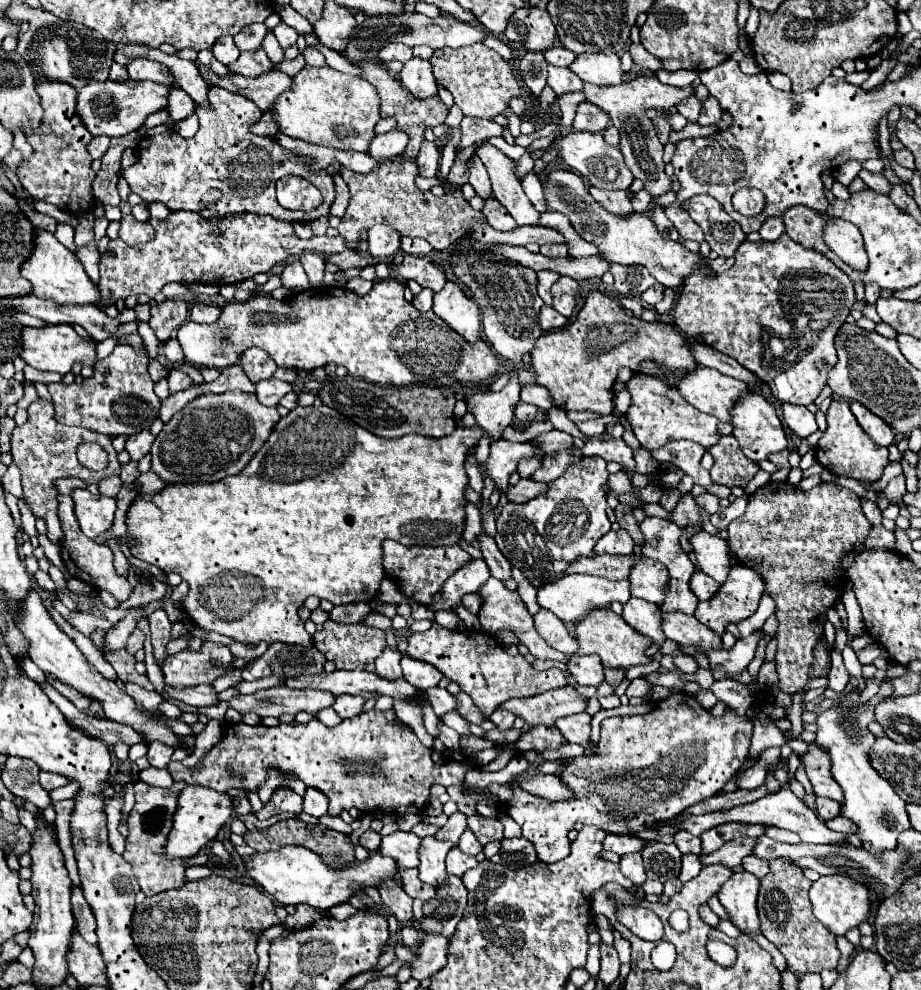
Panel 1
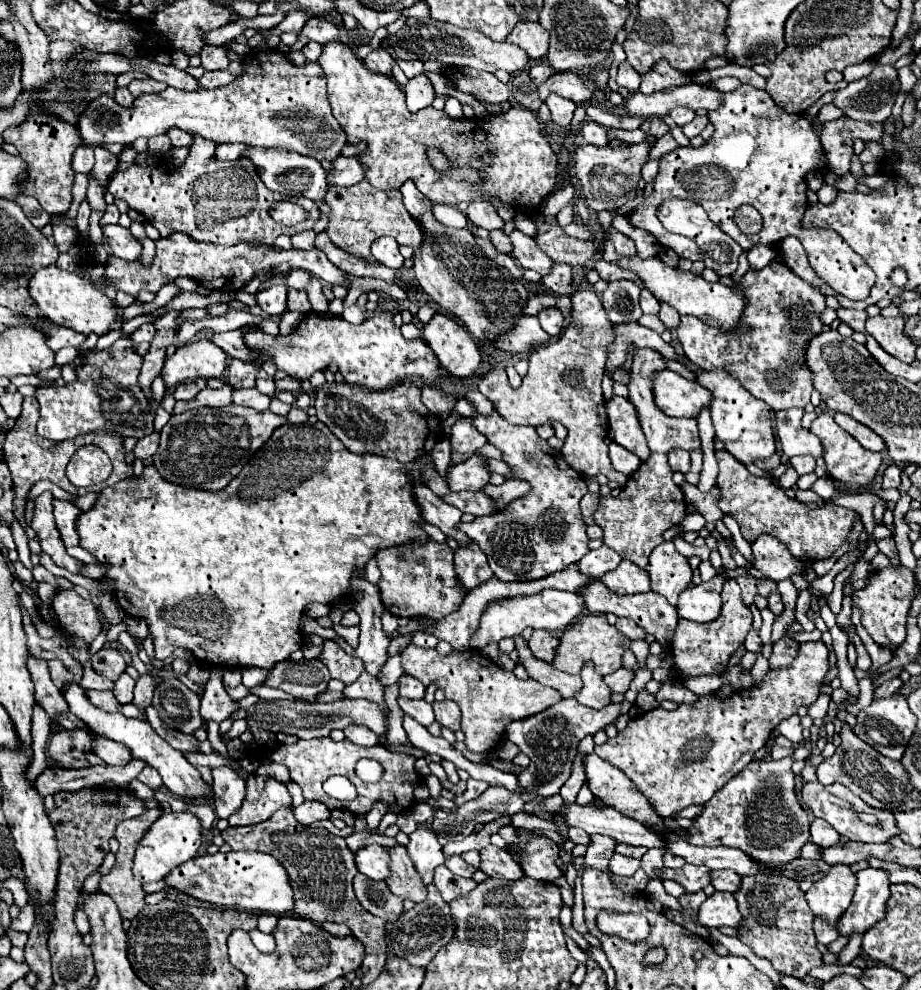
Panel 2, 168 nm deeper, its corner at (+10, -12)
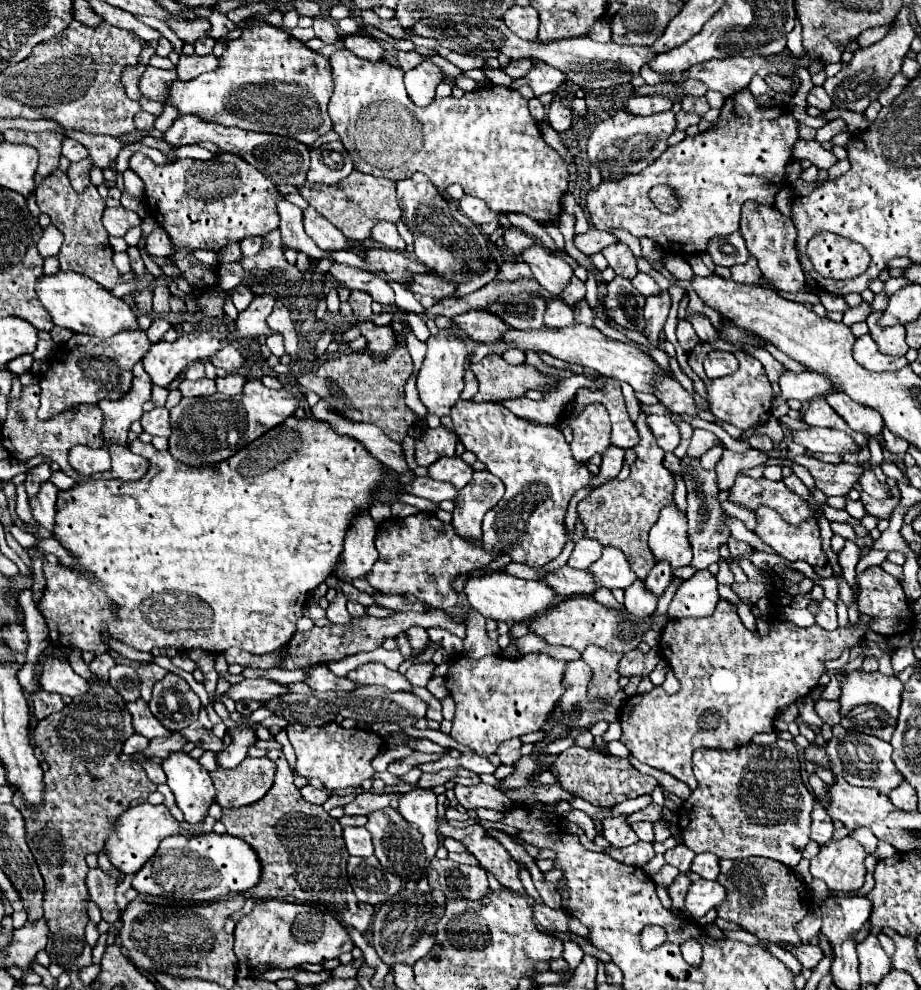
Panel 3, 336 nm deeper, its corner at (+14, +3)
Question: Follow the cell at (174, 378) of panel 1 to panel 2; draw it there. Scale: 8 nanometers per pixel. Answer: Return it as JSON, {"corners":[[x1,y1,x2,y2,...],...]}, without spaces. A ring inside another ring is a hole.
{"corners":[[181,383,181,385,175,387,173,397,175,397,177,401,189,401,189,399,193,399,197,393,199,393,199,389,195,387,195,383]]}

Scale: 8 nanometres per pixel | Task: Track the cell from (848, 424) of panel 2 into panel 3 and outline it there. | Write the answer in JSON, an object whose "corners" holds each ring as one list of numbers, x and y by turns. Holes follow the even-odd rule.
{"corners":[[831,392,825,396,829,406,857,432,863,432,867,436,879,436,883,428,883,418,879,412,873,412,873,408,857,404,851,400,845,392]]}

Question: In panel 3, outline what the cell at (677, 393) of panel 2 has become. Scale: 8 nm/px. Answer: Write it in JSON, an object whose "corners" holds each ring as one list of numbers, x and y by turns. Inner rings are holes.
{"corners":[[573,324,565,328,541,328,541,330,509,330,505,332,505,336,501,336,501,342,509,344,511,348,523,350,523,352,535,352,535,354,543,352,567,364,579,364,585,368,593,368,601,376,627,382,633,390,639,390,639,392,653,392,651,382,657,378,657,370,661,370,653,362,653,358,645,356,635,346,607,338,597,328,585,326,585,324]]}

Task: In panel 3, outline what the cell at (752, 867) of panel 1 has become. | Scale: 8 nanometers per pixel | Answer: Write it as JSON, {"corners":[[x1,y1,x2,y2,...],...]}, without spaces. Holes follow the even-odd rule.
{"corners":[[697,854,691,864,691,872,705,880,715,880,715,876,719,876,719,858,713,854]]}

